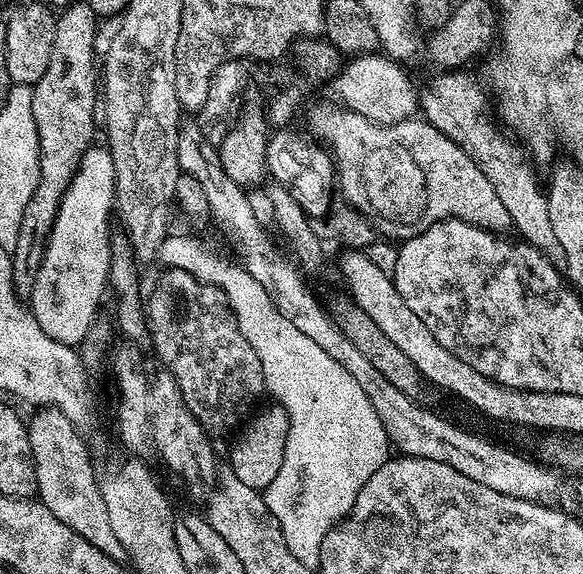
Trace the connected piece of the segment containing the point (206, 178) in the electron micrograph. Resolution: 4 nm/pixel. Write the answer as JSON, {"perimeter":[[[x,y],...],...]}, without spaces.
{"perimeter":[[[197,121],[181,123],[176,156],[179,171],[195,178],[200,183],[200,188],[204,188],[204,200],[208,200],[210,209],[209,217],[214,218],[215,224],[220,229],[230,233],[230,238],[234,241],[234,250],[238,253],[237,261],[250,273],[252,280],[256,280],[263,286],[264,292],[268,292],[272,304],[276,304],[284,320],[289,320],[299,332],[304,332],[304,336],[308,336],[308,340],[324,348],[324,352],[328,352],[328,356],[332,356],[332,360],[336,360],[340,368],[354,370],[352,380],[356,380],[356,384],[364,388],[372,408],[376,408],[376,416],[380,416],[387,438],[397,449],[398,446],[402,449],[399,451],[403,455],[448,464],[456,468],[460,476],[468,476],[468,480],[476,480],[476,484],[484,484],[484,488],[490,488],[504,496],[523,498],[529,502],[550,500],[550,497],[561,488],[562,482],[558,479],[561,478],[559,471],[543,466],[533,457],[525,458],[524,455],[517,454],[516,451],[509,450],[498,442],[489,442],[478,434],[469,434],[468,431],[461,430],[456,423],[449,422],[448,419],[441,418],[430,410],[425,410],[421,406],[421,401],[409,398],[372,366],[371,361],[352,345],[348,336],[344,336],[344,332],[336,328],[336,324],[330,319],[327,307],[323,303],[321,306],[317,296],[310,294],[302,270],[285,254],[286,259],[278,251],[277,244],[266,235],[269,233],[264,227],[256,224],[256,216],[248,205],[246,190],[229,179],[228,172],[224,172],[220,164],[218,147],[213,146],[203,136]]]}

